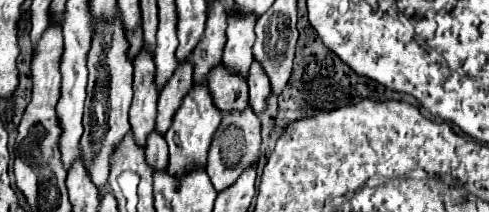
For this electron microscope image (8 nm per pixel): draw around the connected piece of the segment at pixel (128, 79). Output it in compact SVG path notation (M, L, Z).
M120 18L112 24L100 24L96 34L92 36L92 48L88 52L88 96L84 106L84 134L80 140L82 162L86 162L86 172L90 172L90 180L102 194L108 184L110 174L110 156L114 148L122 142L122 138L130 132L128 108L132 102L132 64L126 56L128 40L124 36Z

